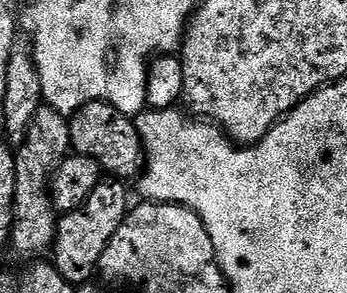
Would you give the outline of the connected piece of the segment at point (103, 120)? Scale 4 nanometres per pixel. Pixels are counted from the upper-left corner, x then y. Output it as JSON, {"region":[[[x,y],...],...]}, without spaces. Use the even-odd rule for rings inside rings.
{"region":[[[90,102],[75,111],[69,118],[71,124],[71,148],[74,153],[89,160],[97,160],[100,171],[107,170],[112,179],[135,180],[145,169],[143,141],[134,121],[107,102]]]}

